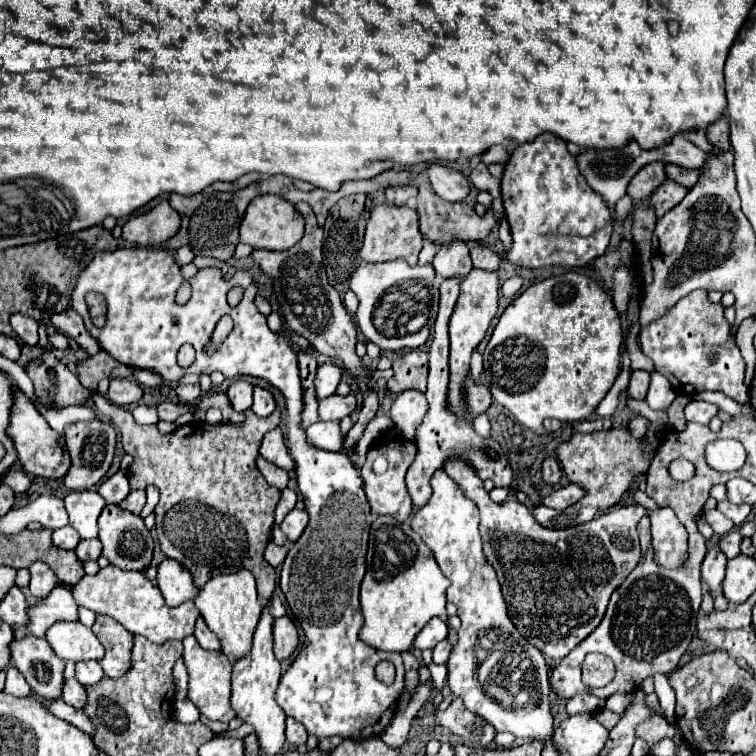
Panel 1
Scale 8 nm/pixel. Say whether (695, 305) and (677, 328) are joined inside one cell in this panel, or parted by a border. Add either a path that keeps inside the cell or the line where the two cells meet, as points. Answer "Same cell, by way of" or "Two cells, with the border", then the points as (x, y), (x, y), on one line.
Same cell, by way of (681, 314)

